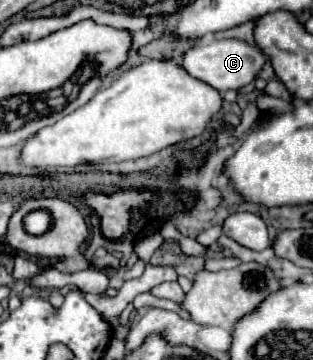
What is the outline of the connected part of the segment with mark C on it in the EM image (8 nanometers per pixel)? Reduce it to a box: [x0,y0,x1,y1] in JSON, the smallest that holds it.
[182,40,268,92]

